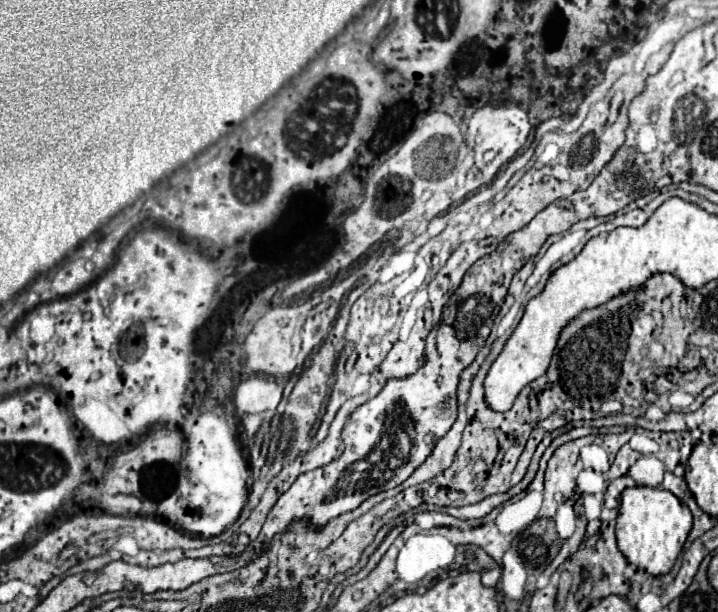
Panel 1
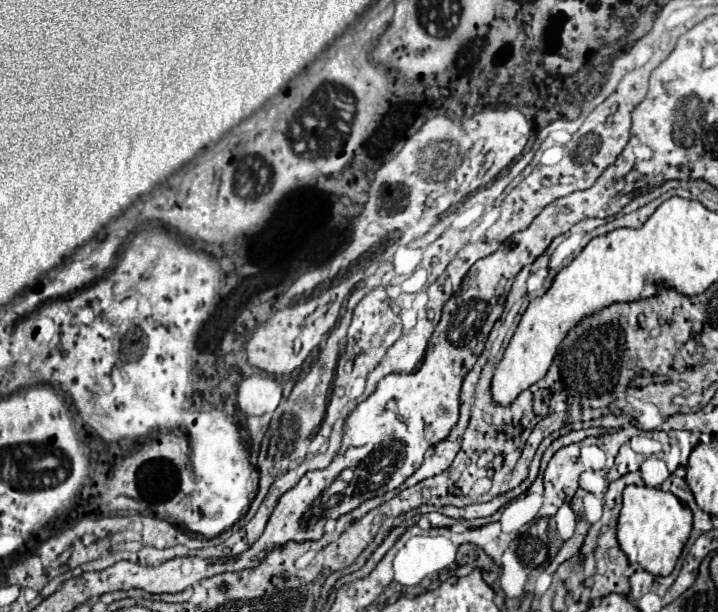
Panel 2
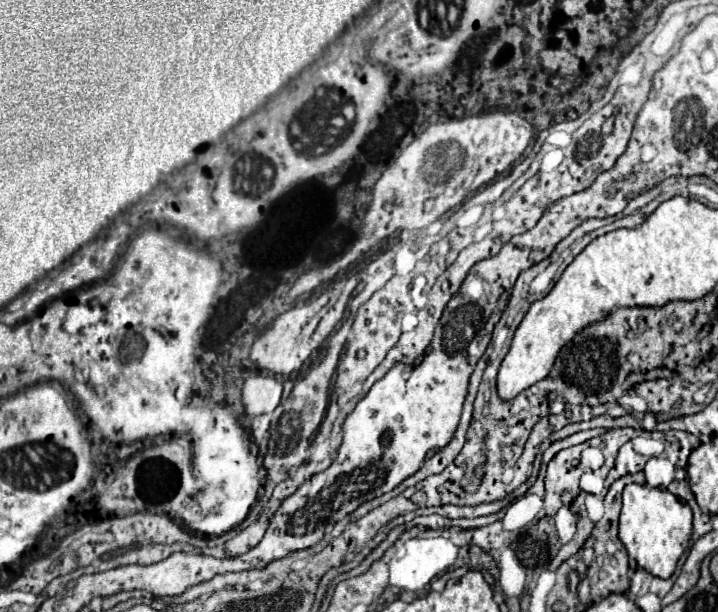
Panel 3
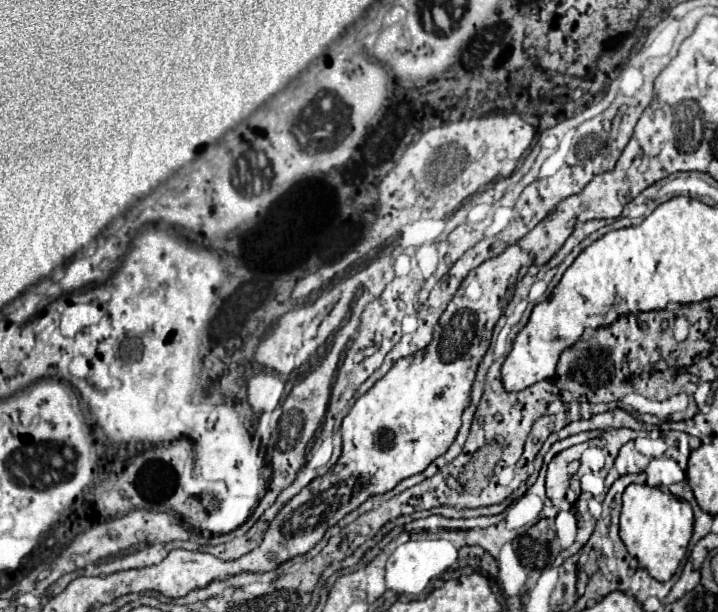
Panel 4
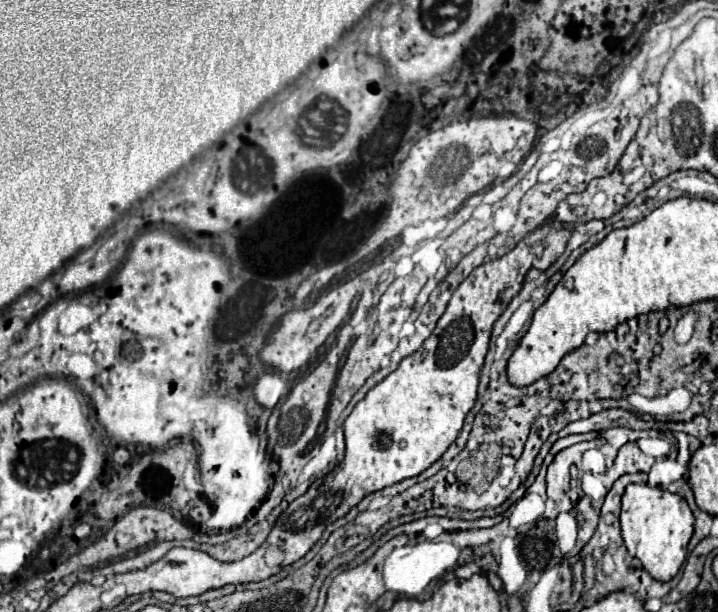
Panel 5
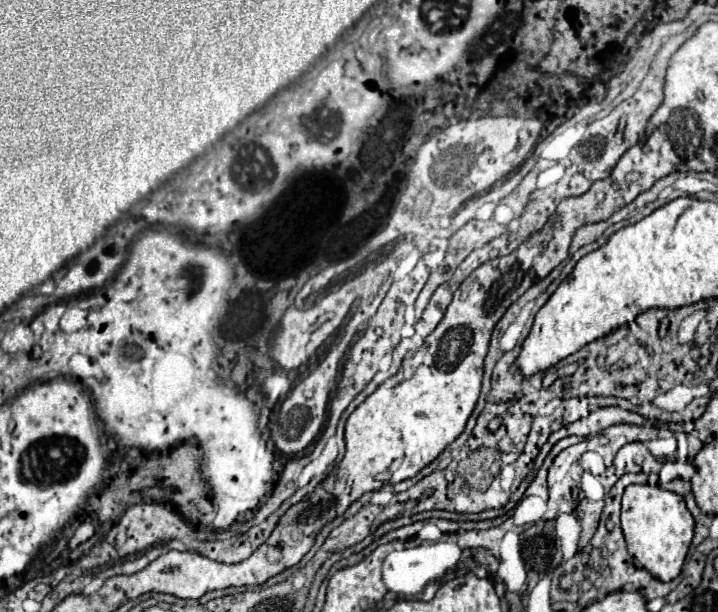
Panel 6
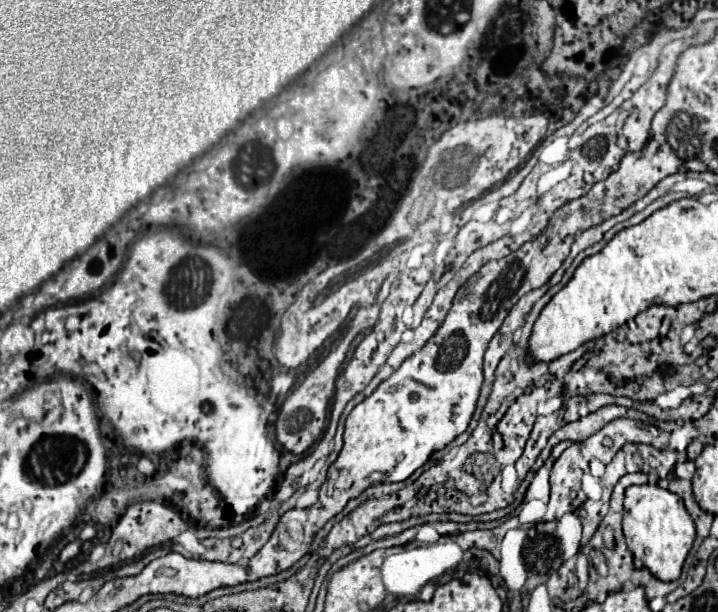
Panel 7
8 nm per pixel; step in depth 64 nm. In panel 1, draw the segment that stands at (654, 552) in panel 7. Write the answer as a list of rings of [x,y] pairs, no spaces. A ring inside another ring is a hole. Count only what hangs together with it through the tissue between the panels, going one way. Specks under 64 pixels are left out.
[[[634,486],[626,488],[620,496],[620,510],[616,518],[616,540],[620,552],[630,564],[660,576],[668,574],[682,552],[682,546],[692,528],[692,514],[684,502],[680,502],[672,492],[662,488]]]

